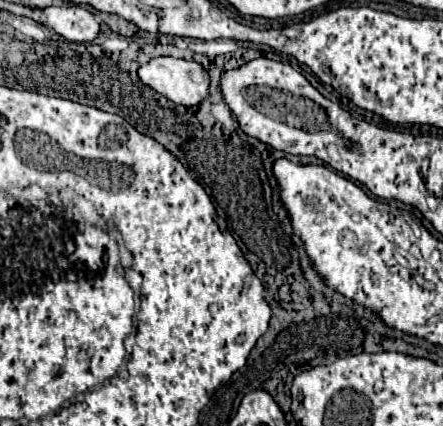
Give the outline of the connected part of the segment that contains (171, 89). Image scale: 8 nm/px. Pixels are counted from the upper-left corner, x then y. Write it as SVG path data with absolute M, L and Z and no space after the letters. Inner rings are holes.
M155 57L147 61L145 65L141 65L137 69L137 75L141 83L145 83L159 95L165 95L167 99L179 105L199 105L207 97L207 91L209 91L209 75L195 61L185 61L185 59L175 59L175 57Z

